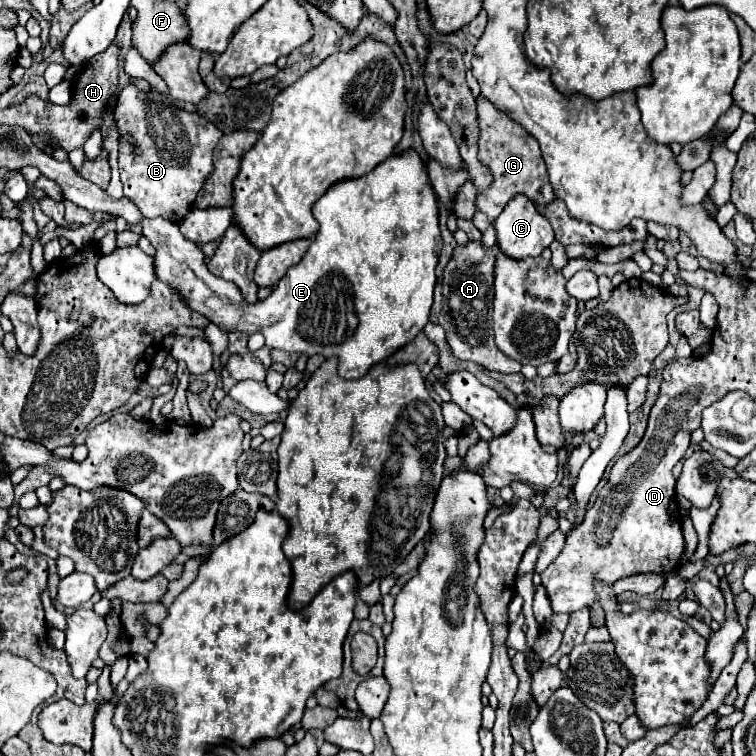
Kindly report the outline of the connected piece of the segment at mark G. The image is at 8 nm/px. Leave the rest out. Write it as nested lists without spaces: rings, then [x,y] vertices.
[[[483,95],[477,97],[477,111],[479,111],[479,127],[481,127],[479,159],[491,169],[495,177],[493,187],[485,191],[485,195],[477,195],[477,209],[487,213],[487,217],[495,221],[497,215],[507,205],[507,201],[517,193],[527,195],[537,207],[547,207],[555,199],[555,195],[549,175],[545,171],[545,161],[537,139],[523,125],[519,125],[515,119],[511,119],[503,109],[495,107]]]

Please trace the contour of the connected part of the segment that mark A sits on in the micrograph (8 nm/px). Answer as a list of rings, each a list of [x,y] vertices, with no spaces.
[[[469,241],[465,247],[457,247],[449,261],[443,281],[437,281],[435,303],[431,309],[431,321],[445,327],[447,343],[453,355],[463,361],[475,361],[489,371],[519,373],[521,363],[501,353],[493,341],[493,323],[489,323],[489,311],[493,307],[493,265],[495,247],[485,249],[481,241]]]

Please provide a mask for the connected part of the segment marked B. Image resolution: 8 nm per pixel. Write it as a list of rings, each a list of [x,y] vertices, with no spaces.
[[[131,83],[121,89],[113,117],[119,131],[119,173],[125,197],[149,219],[163,217],[179,223],[215,171],[213,151],[223,131],[205,117],[175,107],[161,93],[151,91],[143,95]]]

